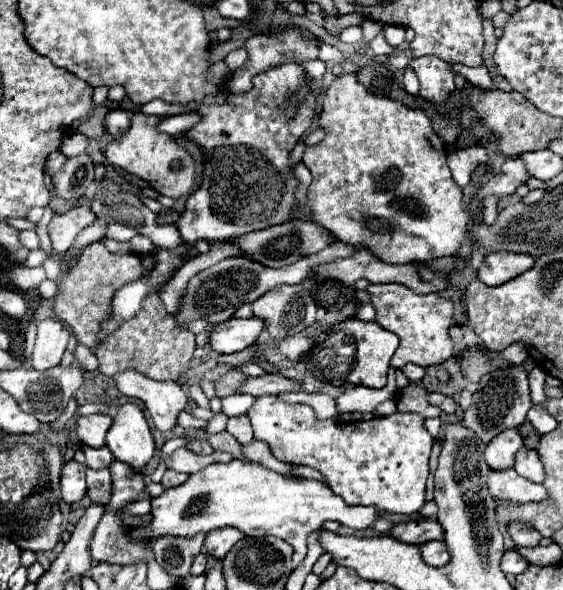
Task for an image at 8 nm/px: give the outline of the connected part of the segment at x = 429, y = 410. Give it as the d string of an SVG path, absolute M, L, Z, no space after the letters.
M407 384L405 388L401 388L401 392L397 394L397 410L399 412L417 412L423 418L437 418L441 414L441 410L433 404L429 404L427 400L429 392L419 386L419 384Z

